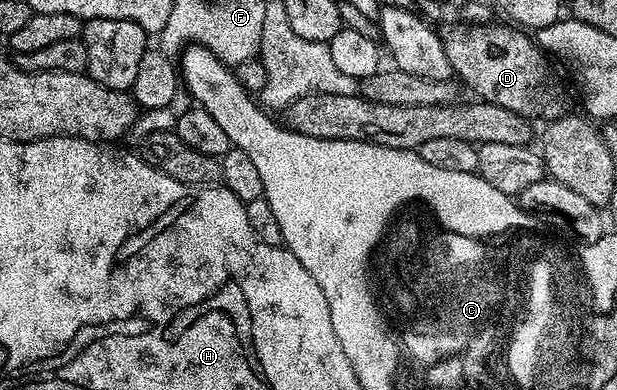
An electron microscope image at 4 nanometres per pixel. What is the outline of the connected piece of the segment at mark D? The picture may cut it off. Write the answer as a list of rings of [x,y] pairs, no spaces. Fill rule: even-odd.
[[[460,24],[444,30],[441,42],[447,51],[447,59],[451,59],[456,80],[462,86],[465,84],[467,88],[474,89],[480,100],[507,107],[507,111],[515,111],[534,122],[548,123],[567,113],[565,85],[557,78],[549,62],[552,60],[528,32],[518,31],[508,24]]]

